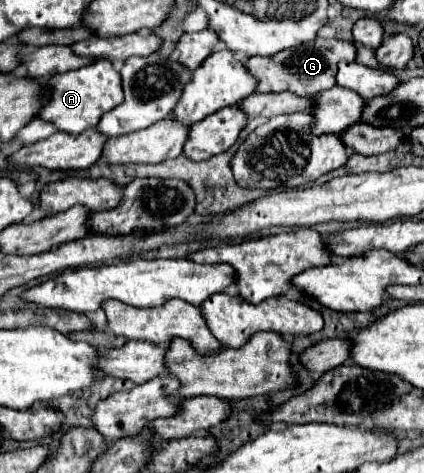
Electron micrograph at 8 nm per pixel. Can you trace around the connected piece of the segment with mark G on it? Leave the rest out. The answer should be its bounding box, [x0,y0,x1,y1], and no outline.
[243,38,355,98]

